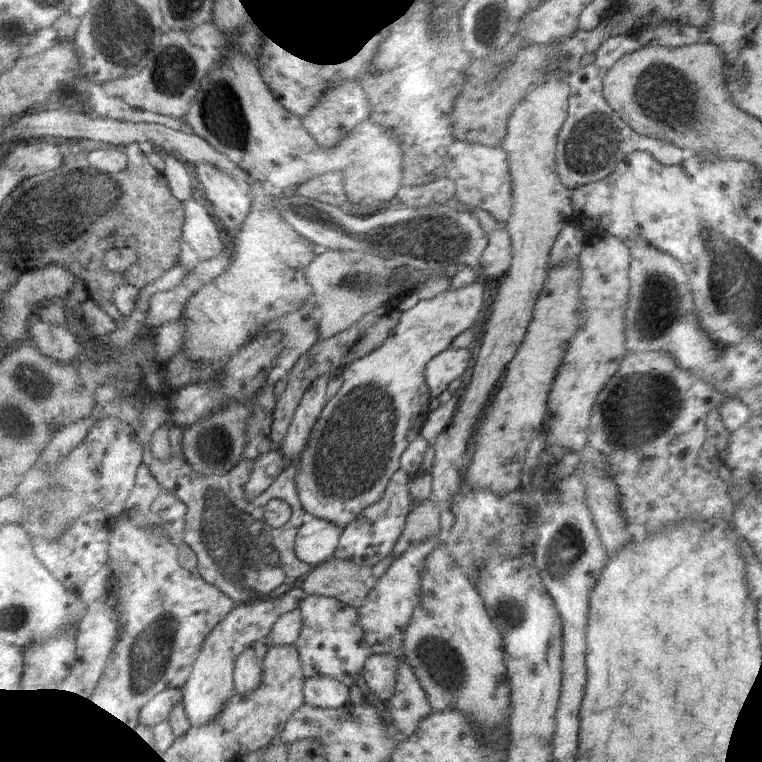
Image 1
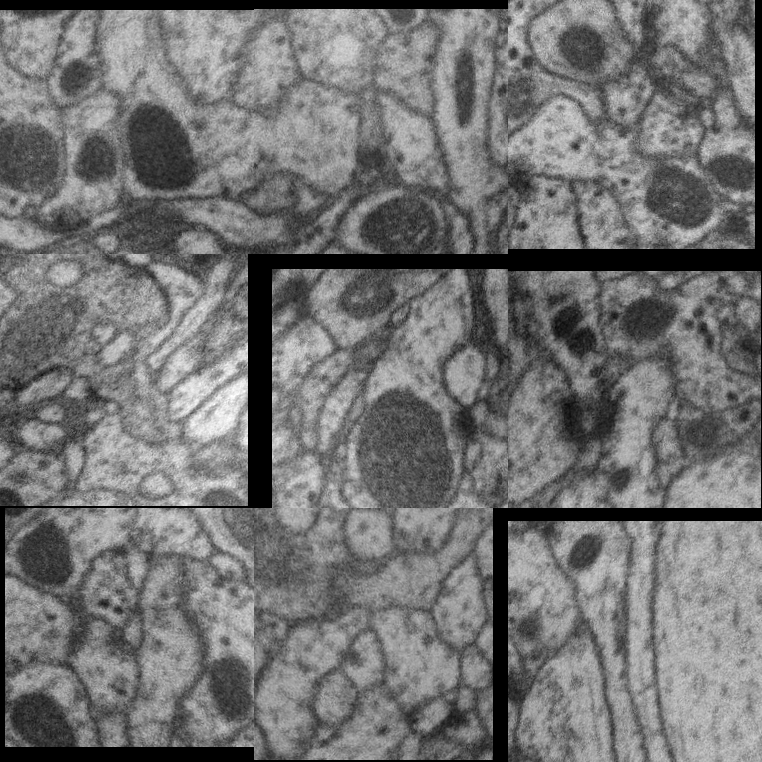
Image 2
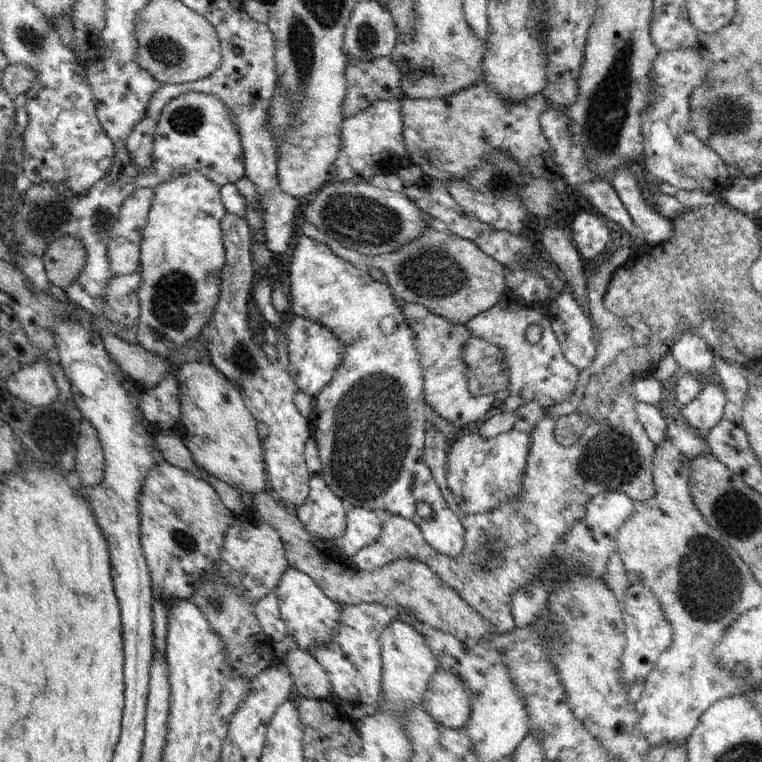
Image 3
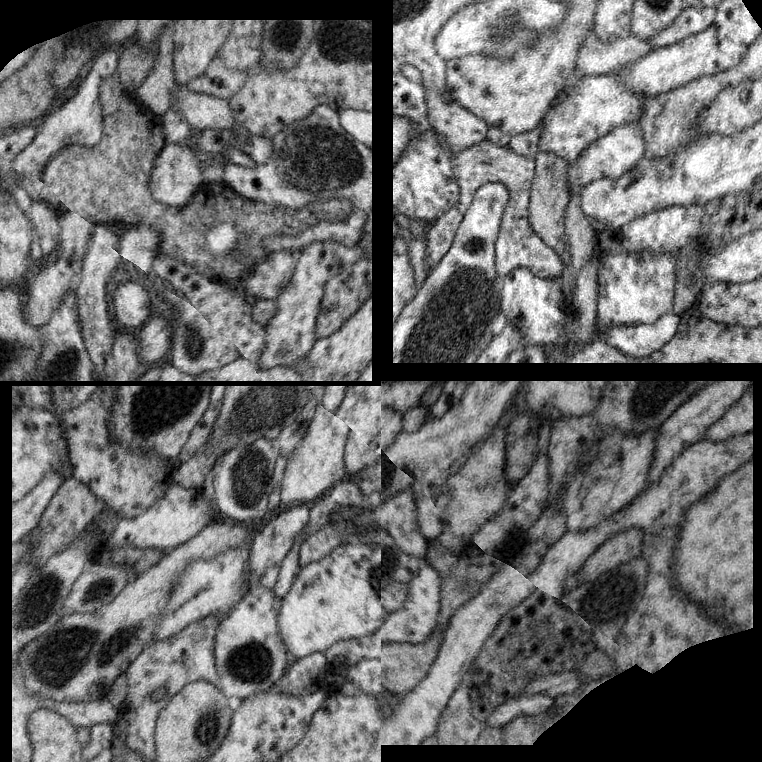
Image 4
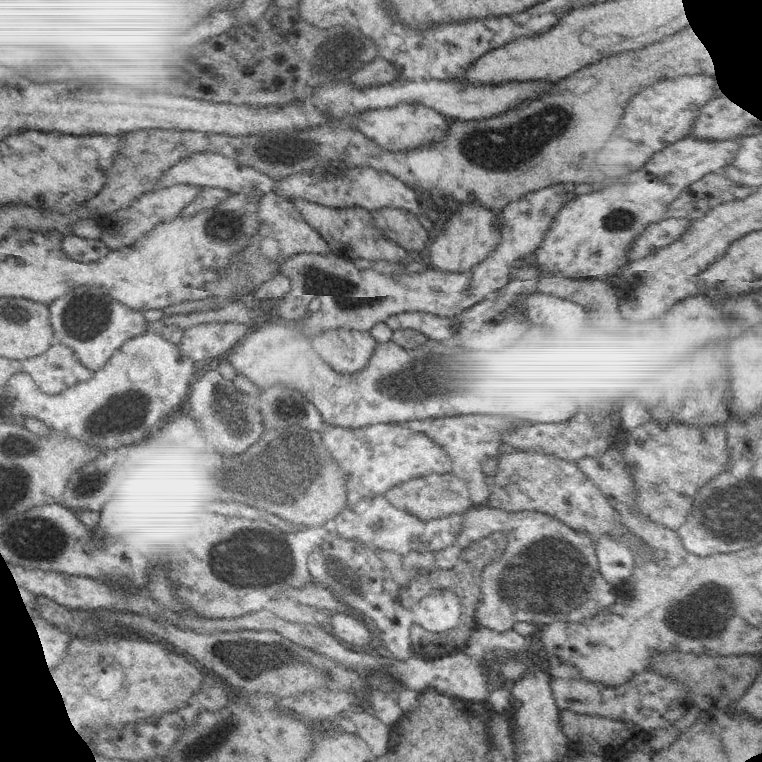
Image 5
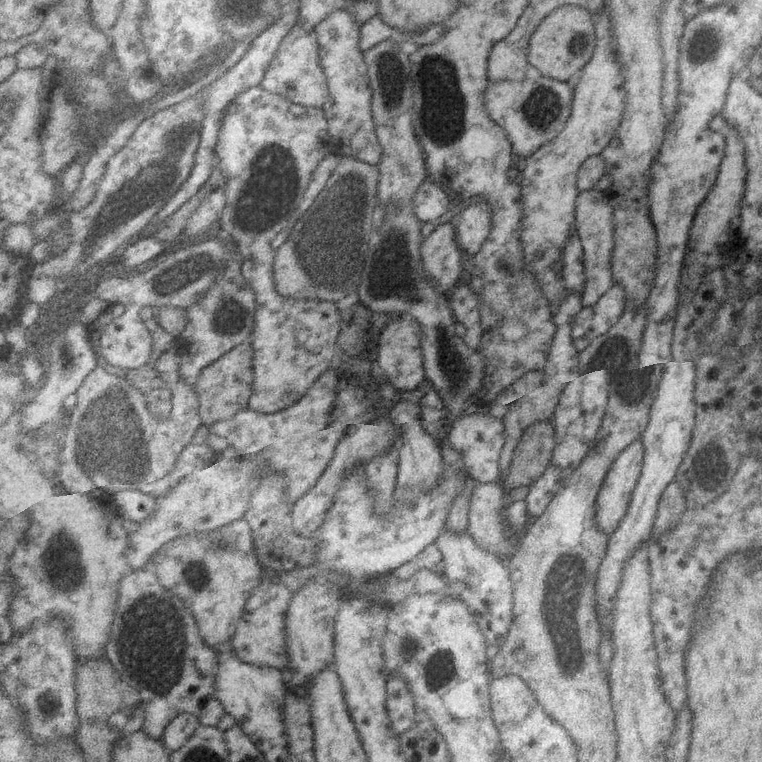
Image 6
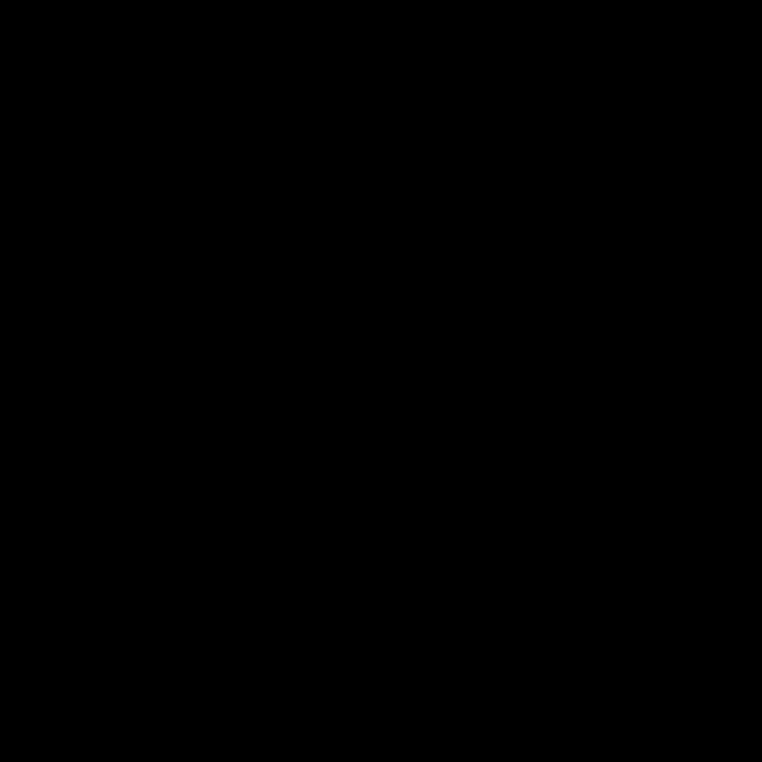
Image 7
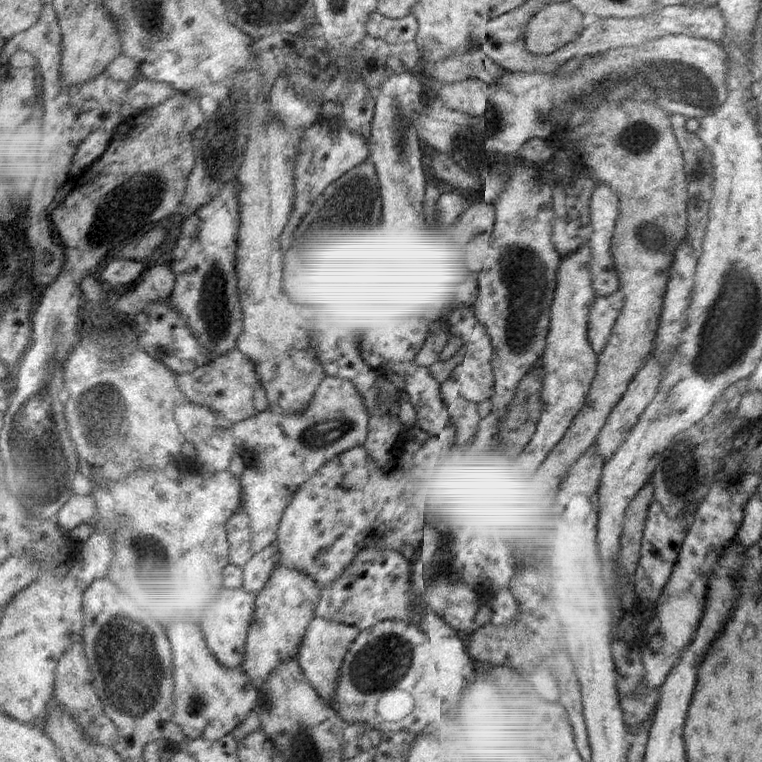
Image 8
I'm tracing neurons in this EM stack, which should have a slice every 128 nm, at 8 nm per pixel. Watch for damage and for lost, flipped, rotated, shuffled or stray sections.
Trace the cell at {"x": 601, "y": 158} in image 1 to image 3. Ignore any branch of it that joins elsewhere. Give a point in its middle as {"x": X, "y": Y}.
{"x": 244, "y": 80}

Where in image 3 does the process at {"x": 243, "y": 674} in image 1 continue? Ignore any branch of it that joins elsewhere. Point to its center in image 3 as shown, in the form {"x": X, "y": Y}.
{"x": 446, "y": 703}

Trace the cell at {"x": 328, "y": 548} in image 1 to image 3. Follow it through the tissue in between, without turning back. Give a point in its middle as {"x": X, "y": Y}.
{"x": 362, "y": 528}

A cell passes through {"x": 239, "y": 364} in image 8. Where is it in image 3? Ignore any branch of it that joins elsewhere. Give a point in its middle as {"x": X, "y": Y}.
{"x": 485, "y": 376}

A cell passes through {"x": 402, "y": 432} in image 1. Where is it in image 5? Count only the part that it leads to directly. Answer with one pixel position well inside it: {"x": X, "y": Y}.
{"x": 429, "y": 380}

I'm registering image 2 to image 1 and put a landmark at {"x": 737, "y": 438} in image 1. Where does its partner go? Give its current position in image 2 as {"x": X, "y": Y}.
{"x": 749, "y": 322}

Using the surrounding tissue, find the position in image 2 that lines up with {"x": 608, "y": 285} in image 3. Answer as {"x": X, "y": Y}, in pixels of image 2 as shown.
{"x": 164, "y": 299}

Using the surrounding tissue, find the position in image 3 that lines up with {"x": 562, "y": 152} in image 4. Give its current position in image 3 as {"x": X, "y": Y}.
{"x": 481, "y": 644}

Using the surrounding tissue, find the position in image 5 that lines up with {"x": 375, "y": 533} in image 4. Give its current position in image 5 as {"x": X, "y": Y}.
{"x": 259, "y": 261}

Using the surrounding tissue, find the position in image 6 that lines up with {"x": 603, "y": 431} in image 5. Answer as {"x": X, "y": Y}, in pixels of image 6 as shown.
{"x": 268, "y": 552}

